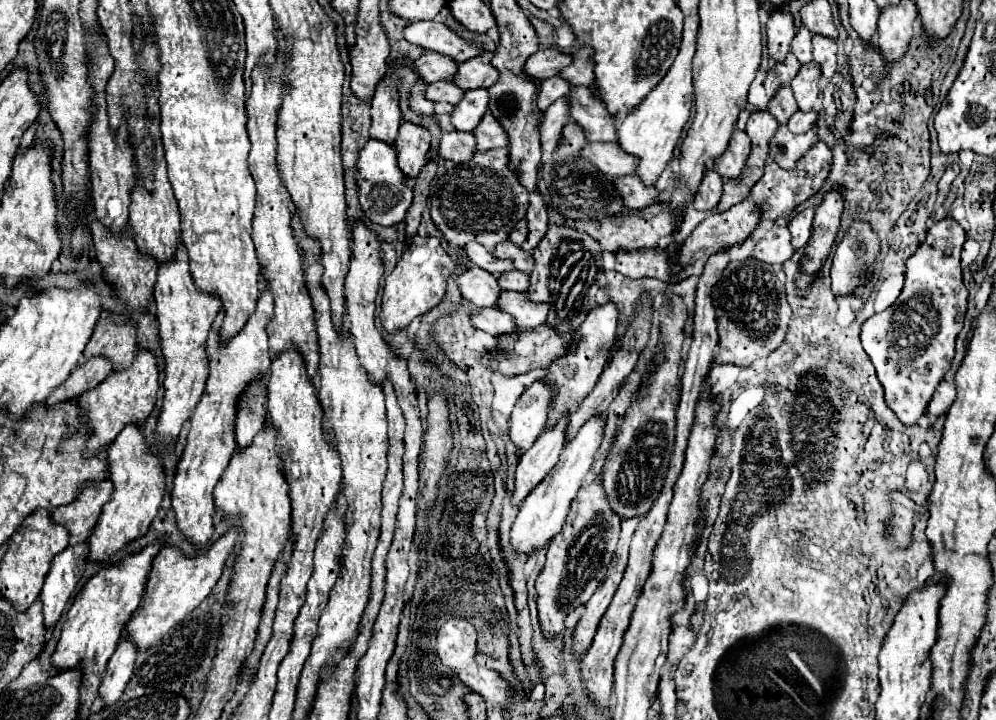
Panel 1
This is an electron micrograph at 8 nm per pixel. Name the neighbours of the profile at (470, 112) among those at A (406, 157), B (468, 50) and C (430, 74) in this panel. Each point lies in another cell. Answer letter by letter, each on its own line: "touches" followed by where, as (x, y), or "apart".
A: apart
B: apart
C: apart

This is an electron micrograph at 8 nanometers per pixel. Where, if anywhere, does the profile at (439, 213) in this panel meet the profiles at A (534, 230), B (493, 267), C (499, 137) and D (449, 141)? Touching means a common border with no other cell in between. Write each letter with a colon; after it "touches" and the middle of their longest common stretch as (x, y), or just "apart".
A: touches (527, 205)
B: touches (478, 243)
C: touches (490, 148)
D: touches (467, 160)

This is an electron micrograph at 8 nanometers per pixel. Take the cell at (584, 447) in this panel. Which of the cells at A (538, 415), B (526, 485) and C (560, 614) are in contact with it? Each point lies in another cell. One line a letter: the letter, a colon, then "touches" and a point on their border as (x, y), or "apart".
A: apart
B: touches (545, 477)
C: touches (566, 516)

